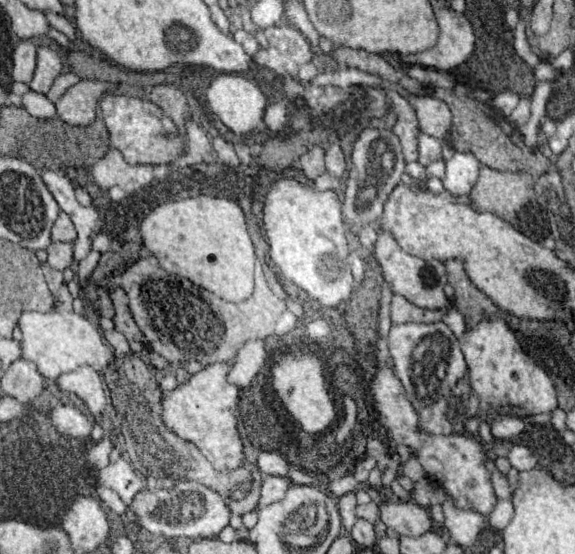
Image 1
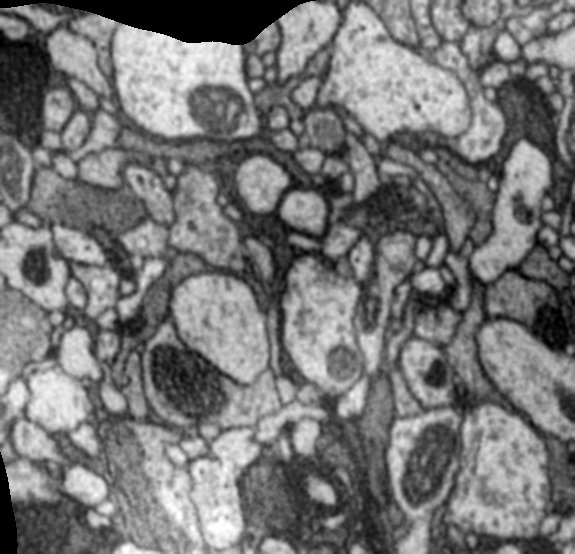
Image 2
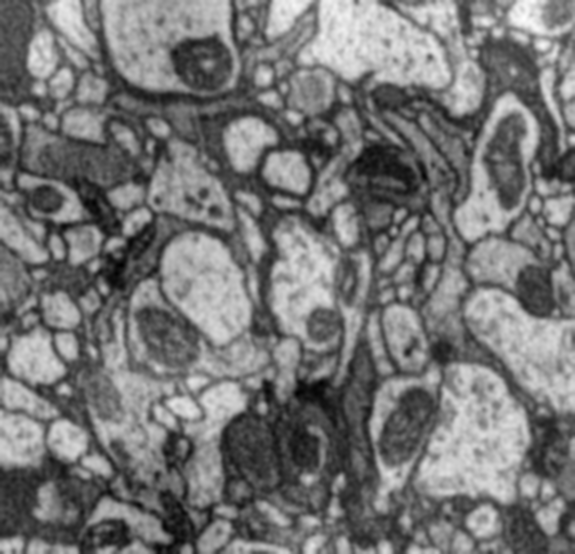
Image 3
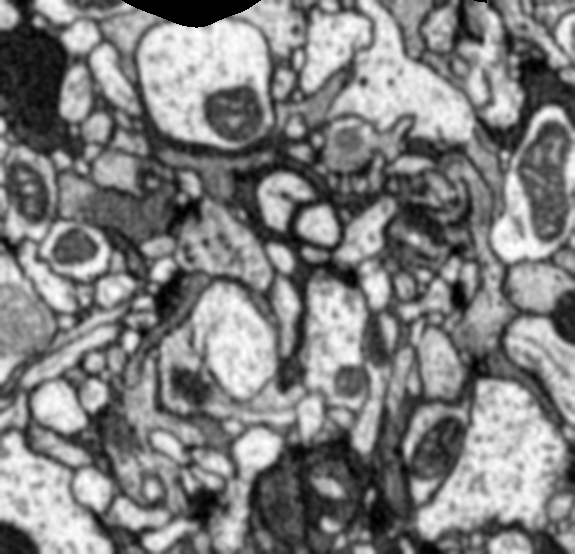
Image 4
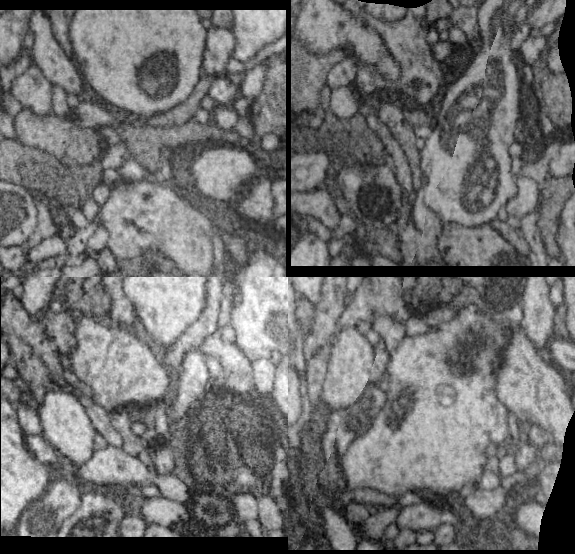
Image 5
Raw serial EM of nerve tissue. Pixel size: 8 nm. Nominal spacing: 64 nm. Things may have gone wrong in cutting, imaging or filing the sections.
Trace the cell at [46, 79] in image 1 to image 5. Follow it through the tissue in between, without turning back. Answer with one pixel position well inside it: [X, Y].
[31, 89]

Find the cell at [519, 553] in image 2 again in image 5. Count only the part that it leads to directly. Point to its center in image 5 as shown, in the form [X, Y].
[424, 517]

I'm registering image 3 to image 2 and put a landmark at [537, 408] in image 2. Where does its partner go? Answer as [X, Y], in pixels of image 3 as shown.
[516, 369]

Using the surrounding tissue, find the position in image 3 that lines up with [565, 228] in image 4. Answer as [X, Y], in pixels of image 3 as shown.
[528, 206]

